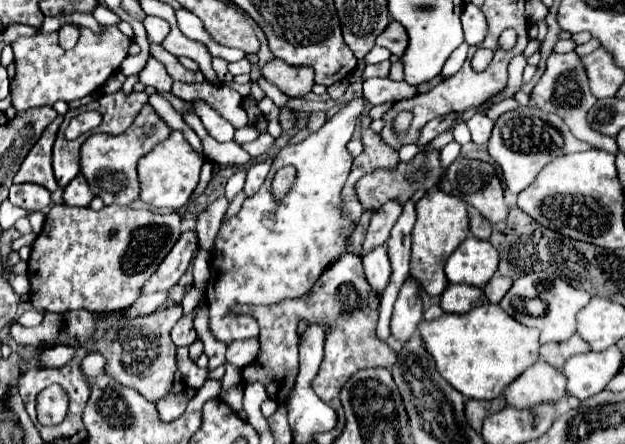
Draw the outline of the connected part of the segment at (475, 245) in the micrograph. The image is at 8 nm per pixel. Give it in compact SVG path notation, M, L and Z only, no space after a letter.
M469 236L447 260L445 274L451 284L483 288L499 266L499 252L479 238Z

